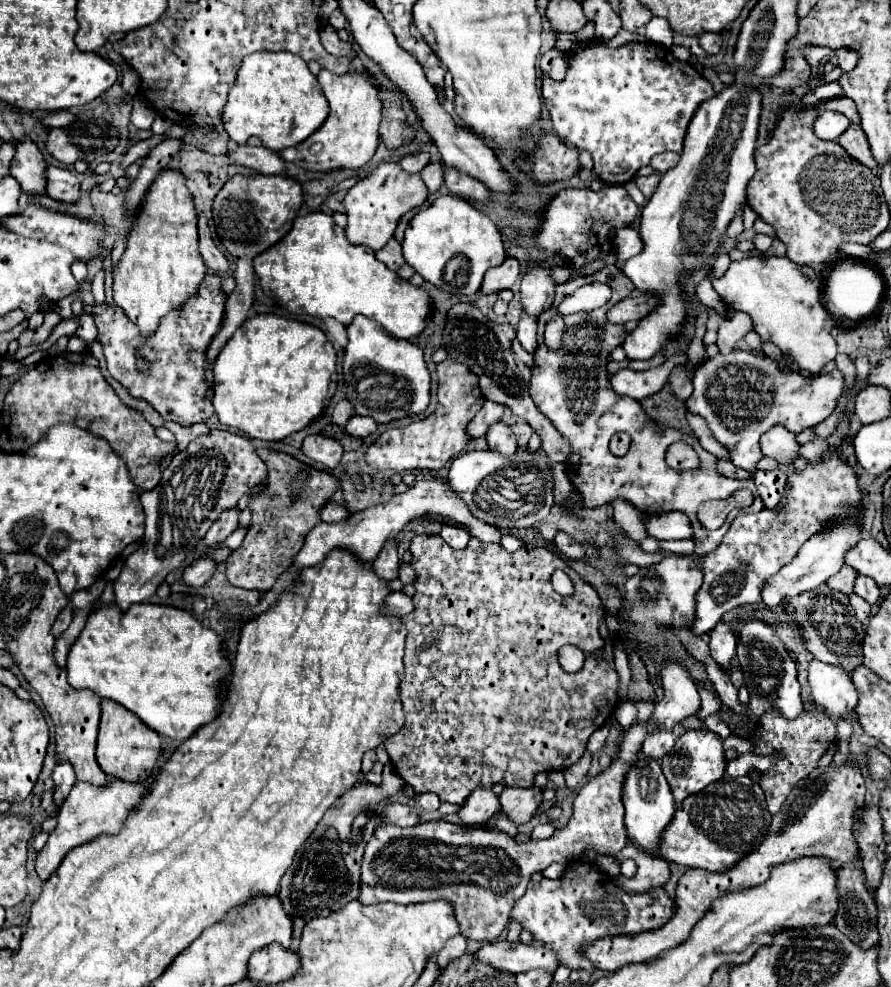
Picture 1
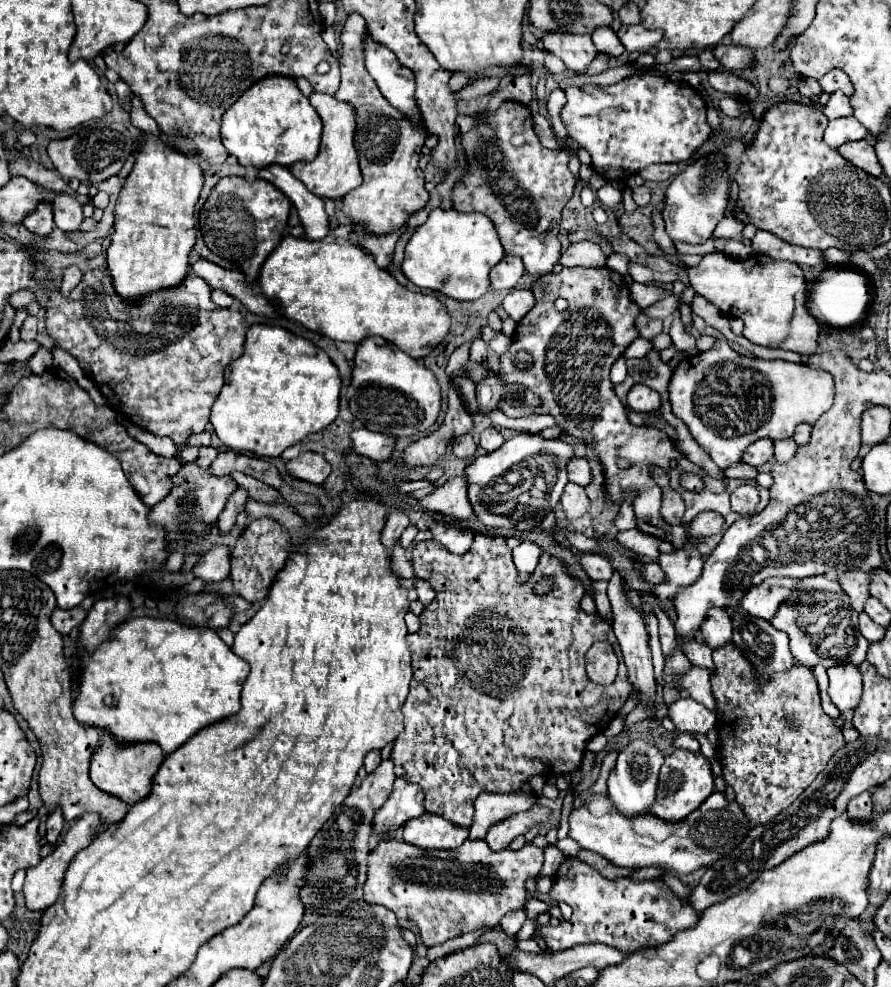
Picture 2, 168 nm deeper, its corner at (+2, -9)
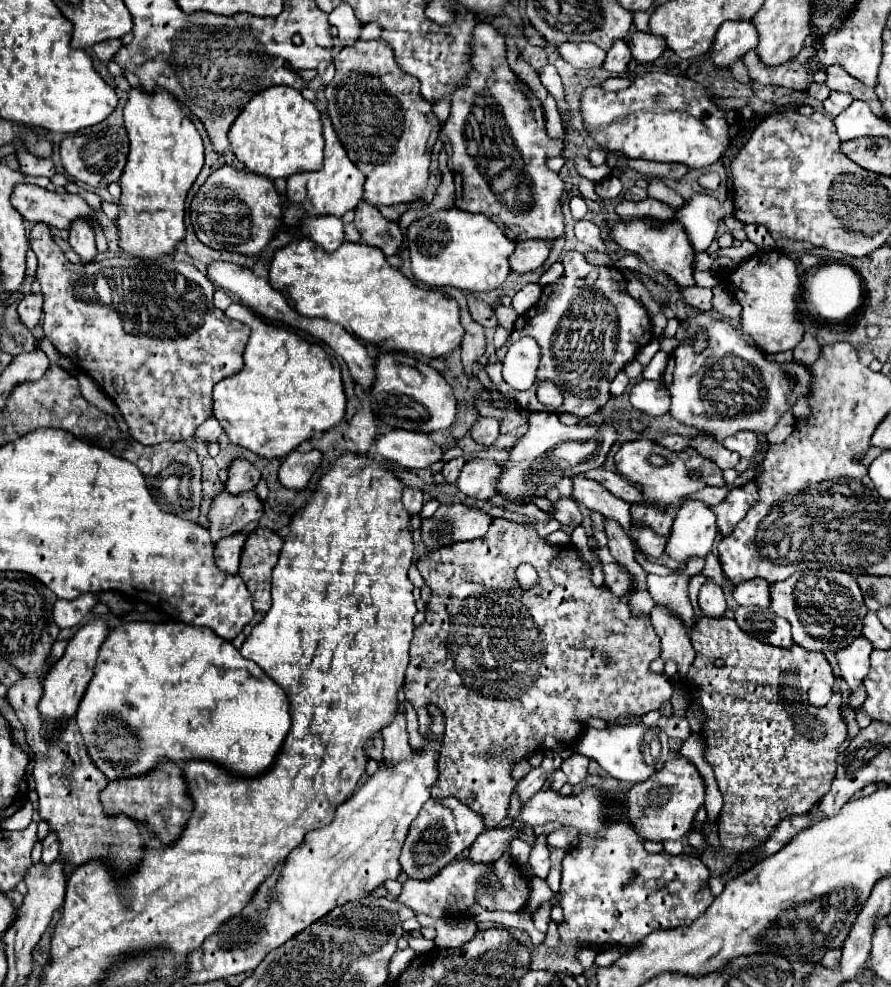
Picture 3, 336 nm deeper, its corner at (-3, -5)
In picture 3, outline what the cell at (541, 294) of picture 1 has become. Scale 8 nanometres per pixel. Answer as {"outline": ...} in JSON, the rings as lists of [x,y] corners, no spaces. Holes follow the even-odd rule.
{"outline":[[[479,22],[475,26],[471,32],[471,48],[471,72],[465,84],[453,92],[451,114],[439,134],[439,140],[443,142],[445,136],[445,142],[453,148],[451,160],[455,174],[455,206],[465,212],[485,214],[513,242],[533,238],[555,240],[563,234],[563,212],[559,202],[563,182],[559,174],[547,168],[547,160],[563,152],[563,142],[547,138],[541,102],[507,66],[505,40],[489,22]]]}

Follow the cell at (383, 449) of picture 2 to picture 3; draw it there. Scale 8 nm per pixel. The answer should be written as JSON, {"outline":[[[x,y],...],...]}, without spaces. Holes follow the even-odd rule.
{"outline":[[[393,430],[375,440],[375,450],[385,460],[403,468],[429,468],[443,460],[443,448],[423,432]]]}

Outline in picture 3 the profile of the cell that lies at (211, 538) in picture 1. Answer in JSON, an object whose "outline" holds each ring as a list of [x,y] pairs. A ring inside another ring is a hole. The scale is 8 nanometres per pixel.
{"outline":[[[235,458],[229,466],[229,478],[225,482],[225,488],[231,494],[239,494],[239,492],[247,492],[253,490],[255,484],[259,482],[261,472],[245,458]]]}

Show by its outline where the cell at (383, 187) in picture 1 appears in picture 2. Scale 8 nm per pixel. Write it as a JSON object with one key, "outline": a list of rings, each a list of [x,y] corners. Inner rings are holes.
{"outline":[[[352,12],[344,24],[342,30],[342,82],[338,92],[334,94],[338,100],[350,102],[354,104],[354,108],[358,108],[358,136],[356,136],[356,148],[360,154],[360,168],[362,168],[362,176],[364,182],[362,186],[354,188],[352,192],[348,192],[342,198],[342,212],[344,216],[348,216],[352,220],[352,224],[360,224],[364,228],[364,232],[372,234],[372,236],[384,236],[388,232],[396,232],[400,230],[400,226],[408,220],[408,216],[420,208],[424,208],[428,204],[428,192],[424,188],[424,174],[418,168],[418,158],[426,140],[426,132],[424,130],[416,130],[404,116],[400,116],[400,112],[396,108],[392,108],[388,104],[388,100],[380,94],[374,78],[366,72],[364,68],[364,60],[362,60],[362,32],[366,32],[366,24],[362,20],[362,16],[358,12]]]}

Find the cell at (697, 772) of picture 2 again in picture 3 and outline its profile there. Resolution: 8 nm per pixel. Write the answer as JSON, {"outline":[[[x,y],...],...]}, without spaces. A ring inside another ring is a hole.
{"outline":[[[683,756],[667,762],[655,776],[645,780],[643,784],[635,784],[627,796],[627,818],[635,832],[643,840],[665,842],[665,840],[681,840],[695,818],[695,812],[703,806],[705,786],[697,768]]]}

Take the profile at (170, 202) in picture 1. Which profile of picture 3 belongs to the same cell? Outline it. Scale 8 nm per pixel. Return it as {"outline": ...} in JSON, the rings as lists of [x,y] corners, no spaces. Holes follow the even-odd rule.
{"outline":[[[131,88],[123,120],[129,134],[129,156],[119,180],[119,246],[125,254],[153,260],[171,254],[185,236],[183,208],[187,192],[203,168],[203,140],[195,124],[163,88],[149,94]]]}

